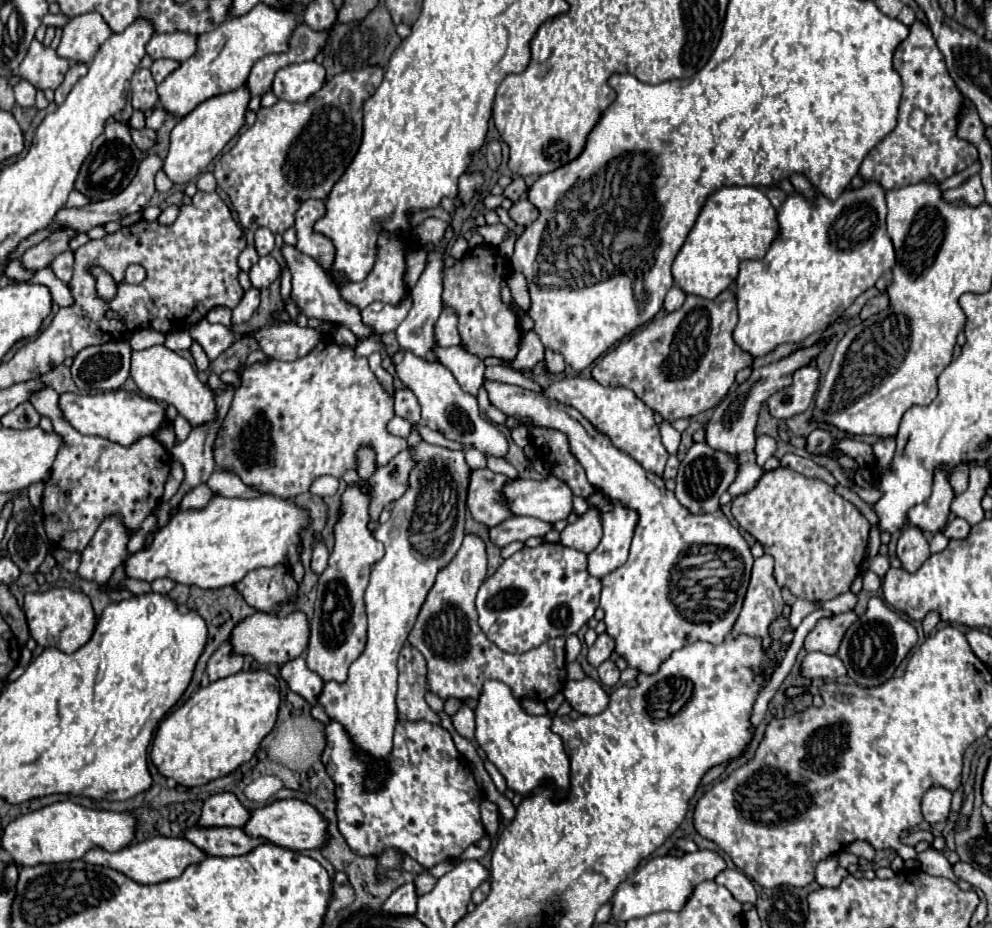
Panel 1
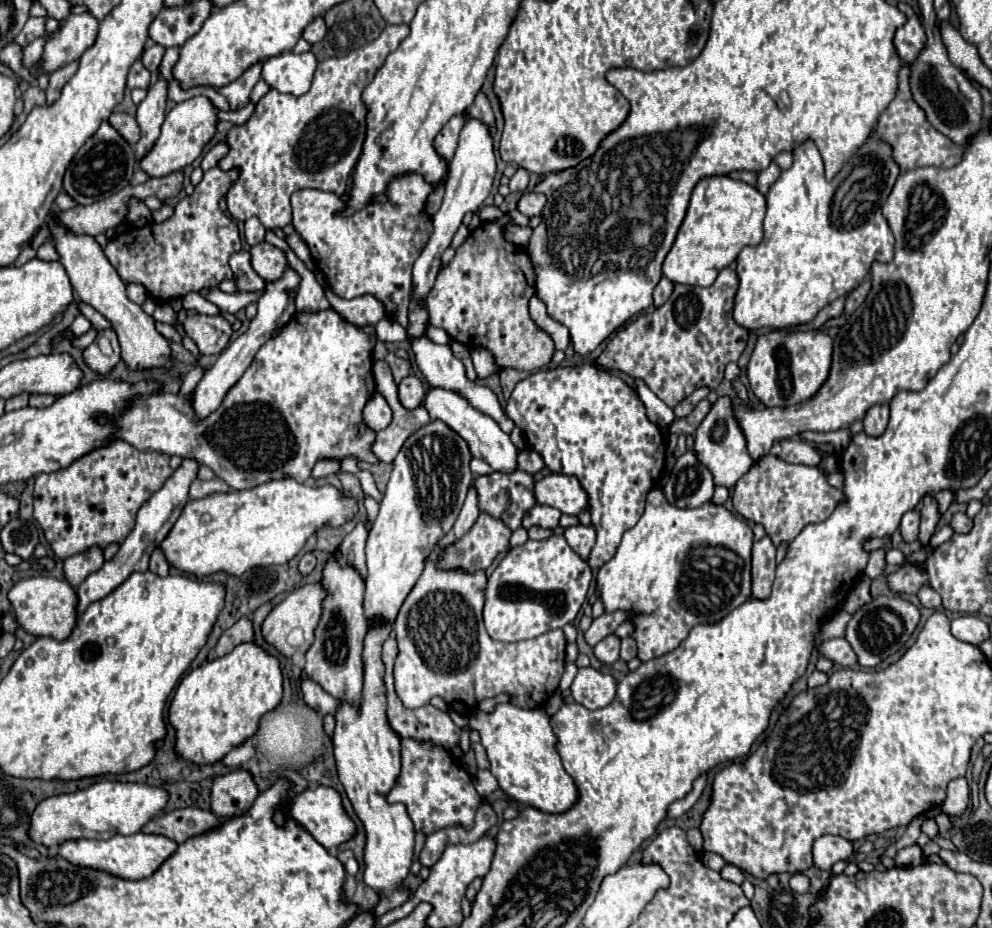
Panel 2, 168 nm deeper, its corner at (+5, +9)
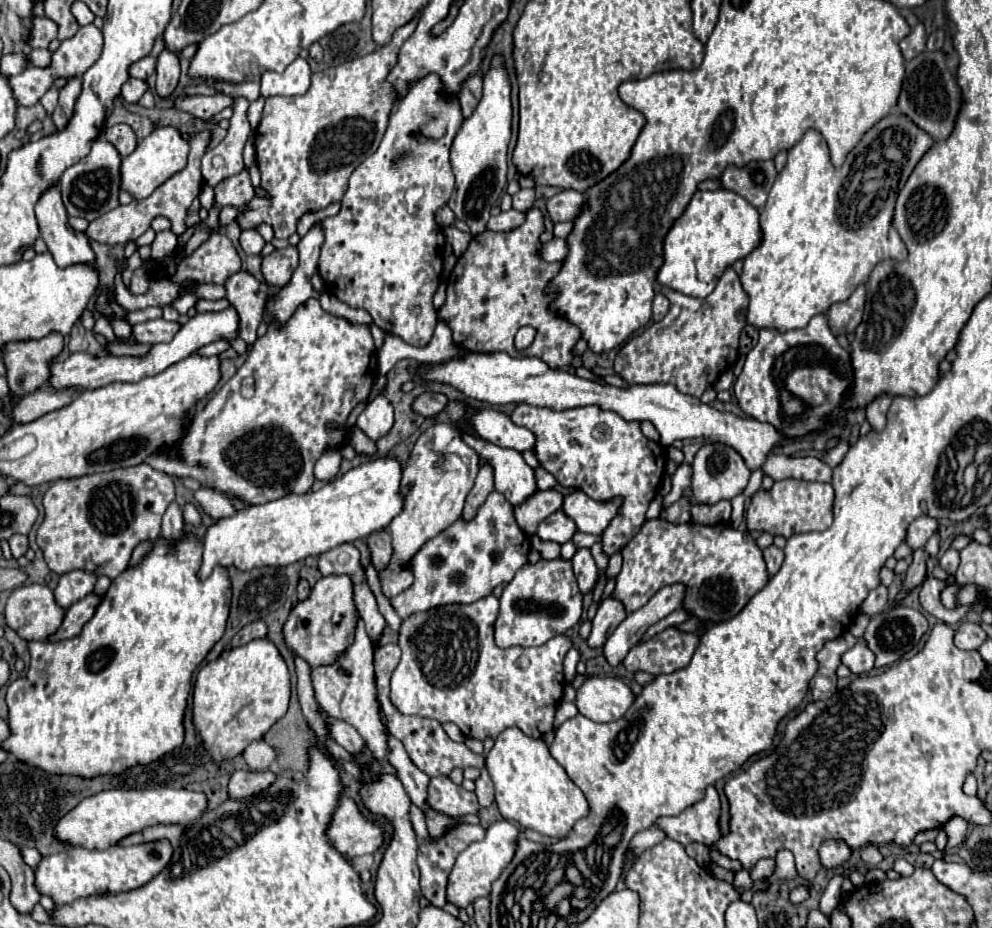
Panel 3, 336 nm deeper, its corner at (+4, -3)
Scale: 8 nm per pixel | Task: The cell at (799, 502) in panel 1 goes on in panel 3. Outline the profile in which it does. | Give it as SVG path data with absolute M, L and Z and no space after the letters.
M776 480L770 490L760 488L758 492L752 494L750 506L746 508L746 526L750 532L768 532L772 536L784 536L784 538L802 532L824 530L832 524L832 502L834 502L834 490L830 484L806 482L806 480Z

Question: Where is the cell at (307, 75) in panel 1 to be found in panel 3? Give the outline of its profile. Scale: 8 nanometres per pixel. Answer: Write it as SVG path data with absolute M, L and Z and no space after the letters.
M296 58L284 72L264 72L262 74L262 96L298 96L310 88L310 64Z

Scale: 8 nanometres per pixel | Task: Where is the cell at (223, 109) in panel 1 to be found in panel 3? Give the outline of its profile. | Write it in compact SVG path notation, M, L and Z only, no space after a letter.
M176 126L156 128L148 138L144 138L138 148L122 160L122 188L128 190L136 200L150 196L164 180L172 178L186 166L188 160L188 140Z

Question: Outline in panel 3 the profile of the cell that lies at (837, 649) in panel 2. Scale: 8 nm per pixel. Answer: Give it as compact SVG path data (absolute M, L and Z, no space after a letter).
M858 642L854 648L844 652L842 664L848 666L852 674L866 674L874 668L874 654L866 648L864 642Z

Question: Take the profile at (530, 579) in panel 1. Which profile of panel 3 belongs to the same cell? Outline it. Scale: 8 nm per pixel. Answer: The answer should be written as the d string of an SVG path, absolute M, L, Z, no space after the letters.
M554 558L554 560L540 560L536 564L524 564L520 572L504 586L504 592L500 596L500 610L496 616L494 624L494 642L500 648L510 648L510 646L542 646L550 638L564 634L572 626L578 624L582 616L582 592L576 584L576 576L572 572L572 562L564 558Z

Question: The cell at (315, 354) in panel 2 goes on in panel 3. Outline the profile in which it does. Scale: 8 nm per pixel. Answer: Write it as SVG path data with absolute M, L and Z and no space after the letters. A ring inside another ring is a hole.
M310 298L286 324L270 324L268 332L254 342L242 368L208 400L202 410L188 412L184 436L180 438L180 444L176 444L176 456L156 452L156 456L148 456L144 462L168 476L196 478L202 486L218 490L234 500L244 500L246 504L264 504L286 494L304 494L312 488L312 468L316 460L326 450L340 450L350 442L346 420L350 412L370 396L376 378L378 358L370 328L354 326L344 318L336 318L324 312L318 300ZM248 376L254 378L252 398L240 394L240 384Z

